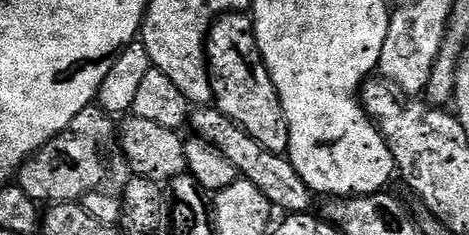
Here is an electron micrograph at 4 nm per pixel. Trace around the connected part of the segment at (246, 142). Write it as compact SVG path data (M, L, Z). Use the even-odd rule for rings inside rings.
M217 108L202 110L199 114L197 111L193 115L192 126L198 129L195 130L197 137L211 142L221 154L228 156L228 160L232 160L232 164L236 164L239 175L245 181L256 184L256 188L260 188L260 192L264 192L271 207L278 209L279 206L280 209L286 210L282 212L290 214L304 214L311 209L312 191L304 184L304 180L300 180L300 176L293 164L290 163L289 157L266 151L256 139Z

